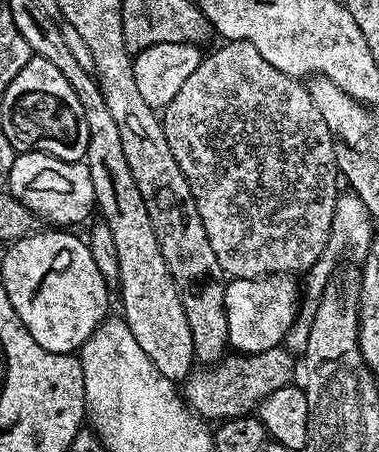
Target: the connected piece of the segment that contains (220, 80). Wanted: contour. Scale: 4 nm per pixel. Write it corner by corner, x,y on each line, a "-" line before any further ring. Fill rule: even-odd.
235,39
222,42
220,45
222,47
214,55
206,54
202,58
201,64
195,69
195,73
191,73
191,77
187,77
187,81
183,81
183,89
179,89
177,102
170,103
168,107
164,108
163,119
169,126
167,134
170,144
172,144
173,155
177,158
179,169
183,169
183,173
191,185
191,193
195,197
199,217
203,217
203,229
207,229
207,241
211,241
211,249
215,249
217,266
226,276
234,279
258,280
264,279
268,275
305,271
308,267
315,266
317,261
319,262
322,258
325,247
328,245
328,235
332,231
335,201
339,194
339,186
337,187
337,179
339,183
338,148
335,146
333,134
323,113
319,113
319,109
315,109
315,101
311,101
308,86
304,82
275,69
275,65
271,65
267,61
267,57
263,57
263,53
259,53
259,49
255,49
255,45
251,45
247,41
-
183,103
193,103
193,108
189,111
189,127
180,131
177,127
181,127
185,123
185,111
181,108

